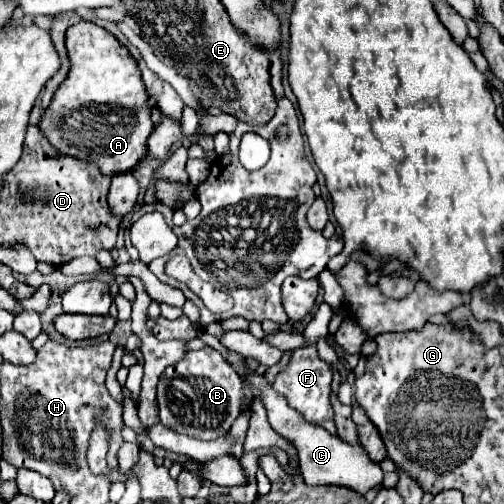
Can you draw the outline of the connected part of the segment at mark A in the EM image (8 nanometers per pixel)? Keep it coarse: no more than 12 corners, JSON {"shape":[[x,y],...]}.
{"shape":[[89,21],[41,131],[109,177],[153,131],[137,61]]}

